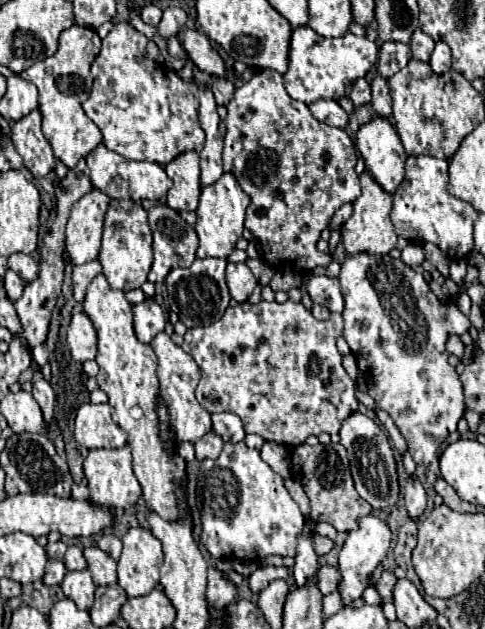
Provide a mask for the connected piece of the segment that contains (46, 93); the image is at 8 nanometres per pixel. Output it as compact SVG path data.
M71 26L63 30L59 36L57 52L45 60L35 62L31 68L23 70L19 76L33 82L39 90L39 110L43 114L43 134L53 146L55 156L67 166L73 168L83 156L87 156L95 146L101 144L101 130L81 108L81 102L91 92L93 78L91 78L91 62L99 54L101 38L95 30L85 26Z

